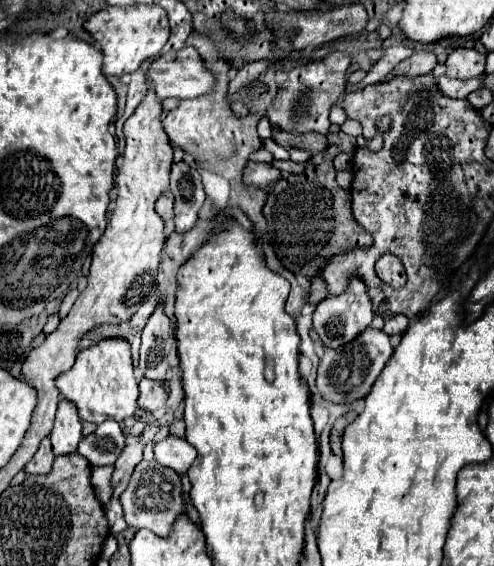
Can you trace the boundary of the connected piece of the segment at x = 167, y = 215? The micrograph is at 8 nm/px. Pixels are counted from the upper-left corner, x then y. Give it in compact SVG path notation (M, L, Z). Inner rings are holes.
M164 191L164 195L160 195L160 199L156 201L156 213L166 221L166 225L172 227L174 221L174 197L170 191Z

